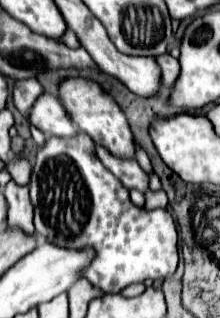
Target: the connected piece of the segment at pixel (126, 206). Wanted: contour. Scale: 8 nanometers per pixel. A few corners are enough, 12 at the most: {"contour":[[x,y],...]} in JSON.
{"contour":[[86,133],[50,137],[30,179],[36,233],[94,249],[104,293],[178,267],[166,209],[146,211]]}

